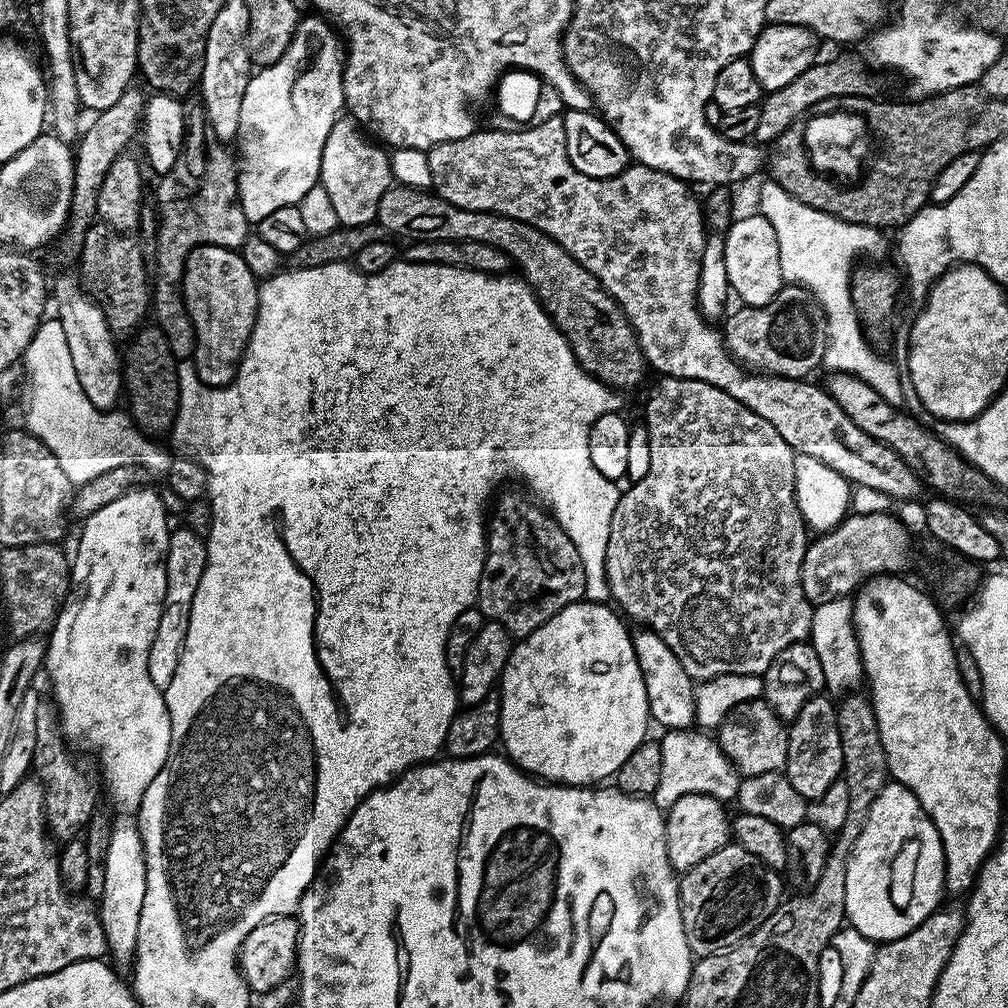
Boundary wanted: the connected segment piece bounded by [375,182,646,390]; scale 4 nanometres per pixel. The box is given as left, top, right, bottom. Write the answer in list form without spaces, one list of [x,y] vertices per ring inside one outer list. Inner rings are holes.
[[[399,182],[393,183],[382,194],[377,204],[375,221],[384,226],[393,237],[409,236],[407,239],[412,242],[417,240],[477,240],[486,246],[494,246],[502,250],[515,267],[516,264],[520,267],[519,275],[536,293],[536,299],[548,313],[548,317],[554,321],[556,329],[566,338],[582,370],[586,370],[613,390],[636,388],[643,382],[644,368],[646,369],[644,350],[640,347],[640,339],[636,337],[632,323],[628,321],[628,315],[624,313],[624,309],[616,303],[611,294],[600,285],[600,279],[590,274],[586,266],[578,263],[561,244],[554,242],[554,238],[550,238],[542,230],[509,216],[498,216],[495,212],[479,212],[466,210],[462,206],[454,206],[436,195],[435,191],[414,188],[411,184]]]

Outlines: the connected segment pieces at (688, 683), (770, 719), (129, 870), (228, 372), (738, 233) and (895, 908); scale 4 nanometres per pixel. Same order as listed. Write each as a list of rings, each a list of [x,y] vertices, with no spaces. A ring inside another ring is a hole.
[[[640,630],[632,636],[632,645],[638,658],[638,666],[644,675],[648,711],[651,719],[656,720],[668,730],[688,730],[693,727],[696,718],[696,693],[694,680],[683,669],[683,662],[674,650],[658,633]]]
[[[767,699],[748,700],[739,704],[718,729],[720,747],[728,753],[744,776],[781,771],[788,763],[788,728]]]
[[[135,823],[119,829],[118,834],[110,838],[109,850],[104,858],[105,892],[98,900],[98,919],[104,936],[108,939],[108,952],[120,964],[131,965],[136,954],[138,942],[138,922],[142,914],[142,898],[144,897],[144,842],[140,839],[140,829]]]
[[[199,244],[186,258],[180,289],[184,291],[184,305],[196,335],[196,349],[190,360],[197,376],[205,384],[229,384],[256,321],[260,301],[258,277],[246,266],[239,251],[217,244]]]
[[[753,214],[741,220],[733,219],[726,232],[725,242],[726,278],[728,287],[741,301],[741,305],[750,308],[764,308],[785,287],[786,281],[780,265],[778,234],[766,217]]]
[[[895,782],[885,784],[878,798],[874,798],[874,806],[870,806],[866,826],[862,834],[858,834],[858,842],[852,855],[848,857],[844,911],[847,923],[857,928],[867,940],[873,942],[897,940],[910,934],[914,926],[921,924],[926,917],[941,907],[940,895],[943,894],[944,887],[946,888],[944,847],[934,822],[909,788]]]

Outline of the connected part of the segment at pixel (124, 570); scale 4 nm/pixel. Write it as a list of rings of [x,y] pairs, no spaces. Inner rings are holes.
[[[137,486],[130,489],[126,494],[114,498],[106,506],[102,506],[97,512],[91,513],[84,524],[84,528],[79,529],[80,541],[75,556],[71,557],[70,583],[68,591],[59,605],[51,625],[52,637],[46,640],[46,672],[48,668],[48,680],[52,683],[52,696],[56,699],[54,703],[55,711],[58,713],[60,730],[65,741],[77,744],[80,748],[90,748],[100,755],[100,764],[104,767],[104,780],[108,783],[108,792],[116,796],[120,804],[132,810],[139,809],[140,800],[144,797],[144,791],[154,782],[154,774],[162,770],[162,766],[168,757],[170,748],[170,718],[168,717],[168,707],[164,701],[164,693],[161,688],[154,686],[150,682],[148,673],[148,659],[150,658],[150,646],[154,642],[154,634],[158,630],[158,618],[162,618],[164,609],[164,599],[166,598],[166,554],[168,553],[168,512],[164,509],[164,504],[160,501],[160,496],[152,486]]]

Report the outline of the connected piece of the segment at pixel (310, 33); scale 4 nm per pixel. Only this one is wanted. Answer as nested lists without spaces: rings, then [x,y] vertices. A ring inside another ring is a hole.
[[[308,14],[296,27],[296,37],[290,42],[286,54],[278,62],[265,64],[257,74],[249,75],[246,94],[242,94],[242,114],[238,114],[238,171],[236,193],[249,225],[258,226],[262,218],[274,214],[281,206],[299,205],[310,189],[317,187],[320,179],[322,150],[327,134],[337,117],[345,111],[344,57],[342,40],[337,29],[325,17]]]

